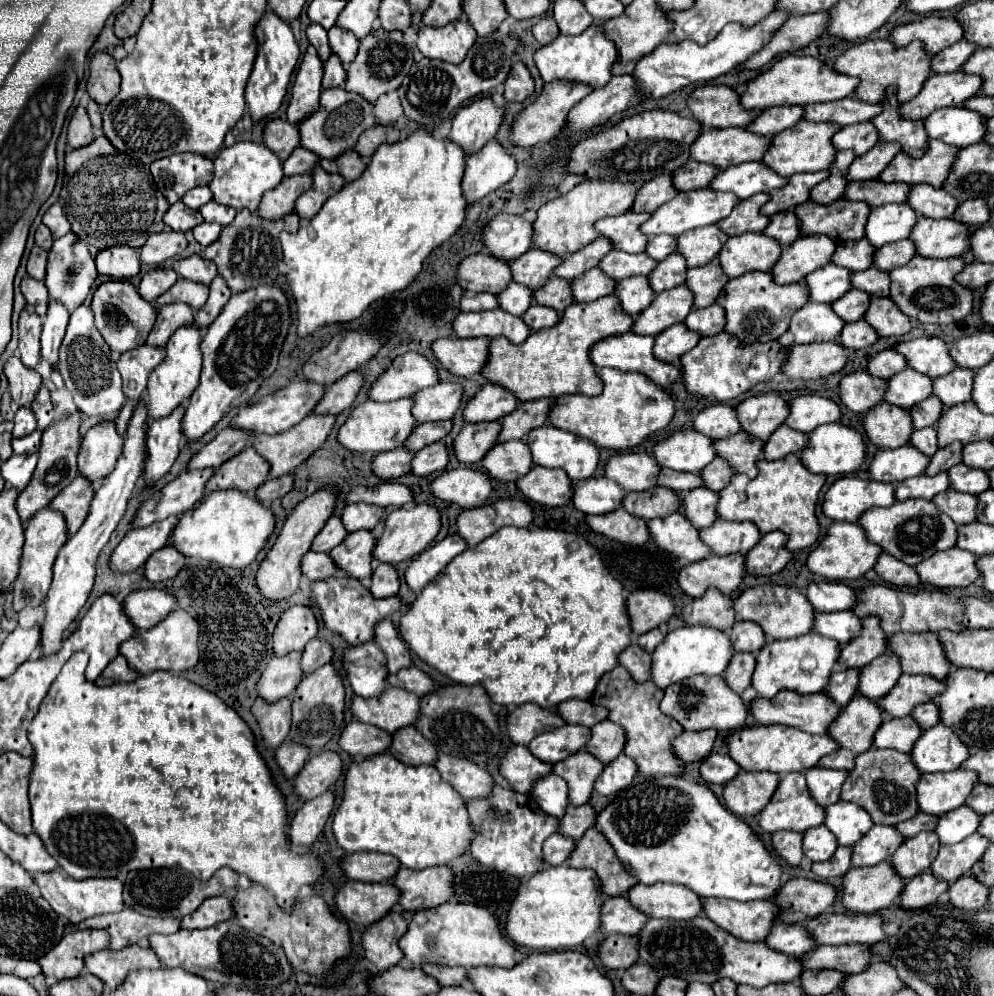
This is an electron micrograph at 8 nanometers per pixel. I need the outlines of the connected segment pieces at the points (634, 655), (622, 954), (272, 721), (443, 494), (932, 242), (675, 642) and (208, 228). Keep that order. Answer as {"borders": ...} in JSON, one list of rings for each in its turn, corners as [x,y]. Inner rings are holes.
{"borders":[[[[631,644],[621,656],[619,656],[621,666],[629,668],[629,674],[633,676],[633,680],[637,682],[645,682],[649,680],[649,664],[651,664],[651,656],[637,648],[637,644]]],[[[607,936],[599,946],[599,958],[611,970],[633,966],[637,962],[637,936]]],[[[257,698],[251,710],[259,720],[265,746],[277,748],[291,728],[291,698],[281,698],[279,702],[267,702]]],[[[457,468],[435,478],[431,484],[431,492],[441,500],[455,502],[463,508],[473,508],[481,506],[489,498],[493,486],[487,474],[473,468]]],[[[919,218],[911,232],[911,240],[917,246],[917,254],[927,258],[951,258],[961,256],[971,248],[969,244],[971,230],[967,224],[959,224],[953,218],[929,220]]],[[[683,626],[665,636],[665,642],[657,646],[657,650],[651,654],[653,656],[653,666],[651,666],[651,680],[659,688],[667,688],[669,684],[681,682],[689,676],[695,674],[723,674],[725,668],[729,666],[729,660],[733,658],[735,650],[729,640],[729,634],[721,630],[713,630],[707,626]]],[[[203,222],[203,224],[199,224],[199,226],[193,228],[193,236],[195,236],[195,240],[197,240],[201,246],[213,244],[213,242],[219,238],[219,234],[221,234],[221,226],[215,224],[215,222],[213,222],[213,224]]]]}

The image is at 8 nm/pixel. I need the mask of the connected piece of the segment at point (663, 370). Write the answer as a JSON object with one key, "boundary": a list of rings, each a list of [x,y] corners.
{"boundary":[[[627,332],[621,336],[611,336],[611,338],[605,338],[591,348],[591,360],[597,368],[609,366],[609,368],[619,368],[623,372],[627,372],[627,370],[641,372],[641,374],[649,376],[657,386],[669,388],[671,384],[681,380],[681,366],[657,360],[653,356],[653,342],[655,342],[653,336],[641,336],[641,334],[633,334],[633,332]]]}

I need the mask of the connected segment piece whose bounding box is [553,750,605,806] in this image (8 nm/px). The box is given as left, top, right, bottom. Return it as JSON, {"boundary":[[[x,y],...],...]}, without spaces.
{"boundary":[[[581,750],[581,752],[569,756],[567,760],[557,762],[553,772],[567,780],[571,804],[581,806],[581,804],[589,802],[589,798],[593,794],[593,784],[599,778],[599,774],[603,772],[603,768],[605,768],[603,762],[599,762],[587,750]]]}

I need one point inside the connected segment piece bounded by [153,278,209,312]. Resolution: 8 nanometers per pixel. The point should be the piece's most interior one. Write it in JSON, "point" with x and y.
{"point":[194,295]}

